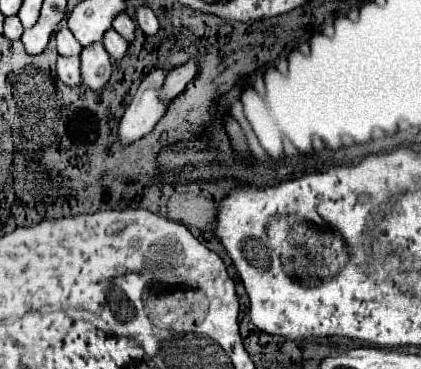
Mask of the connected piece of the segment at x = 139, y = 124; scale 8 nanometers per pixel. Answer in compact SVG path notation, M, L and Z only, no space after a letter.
M157 68L145 76L145 80L139 84L139 90L125 110L121 122L119 122L119 138L121 144L127 146L145 134L153 130L153 126L163 118L167 102L161 100L159 92L165 84L169 70Z

